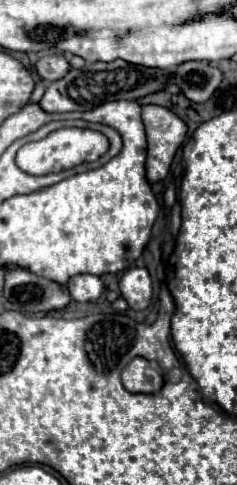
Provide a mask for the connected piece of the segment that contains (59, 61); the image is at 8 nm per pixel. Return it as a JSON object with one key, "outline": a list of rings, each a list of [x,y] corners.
{"outline":[[[47,54],[43,58],[37,60],[35,64],[37,74],[45,80],[45,82],[55,82],[59,78],[63,78],[69,72],[69,62],[65,56],[55,56],[55,54]]]}

